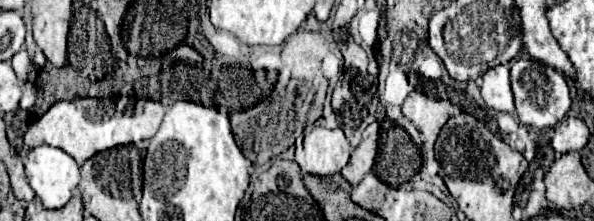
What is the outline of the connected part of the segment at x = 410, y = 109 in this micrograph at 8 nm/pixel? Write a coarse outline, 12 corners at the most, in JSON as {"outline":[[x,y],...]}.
{"outline":[[411,92],[403,114],[431,146],[461,109],[447,100]]}

